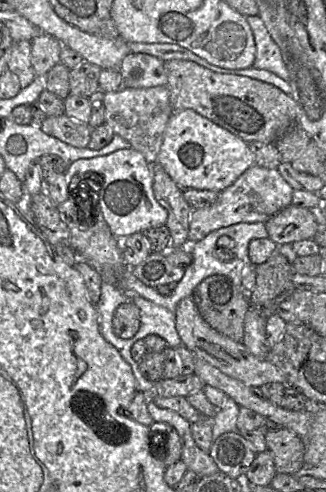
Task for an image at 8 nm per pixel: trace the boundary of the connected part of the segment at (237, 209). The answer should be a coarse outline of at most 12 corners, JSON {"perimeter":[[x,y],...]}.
{"perimeter":[[249,167],[193,210],[187,245],[238,223],[265,223],[294,189],[277,169]]}

